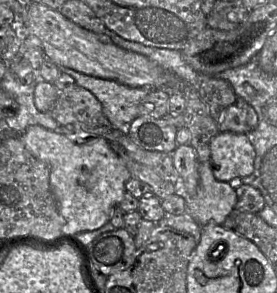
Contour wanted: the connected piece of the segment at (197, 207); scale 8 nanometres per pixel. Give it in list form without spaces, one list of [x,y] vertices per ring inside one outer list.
[[[200,162],[198,169],[200,175],[198,190],[194,196],[185,195],[187,212],[201,227],[210,223],[223,225],[226,218],[235,210],[235,188],[229,182],[216,179],[209,162]]]

